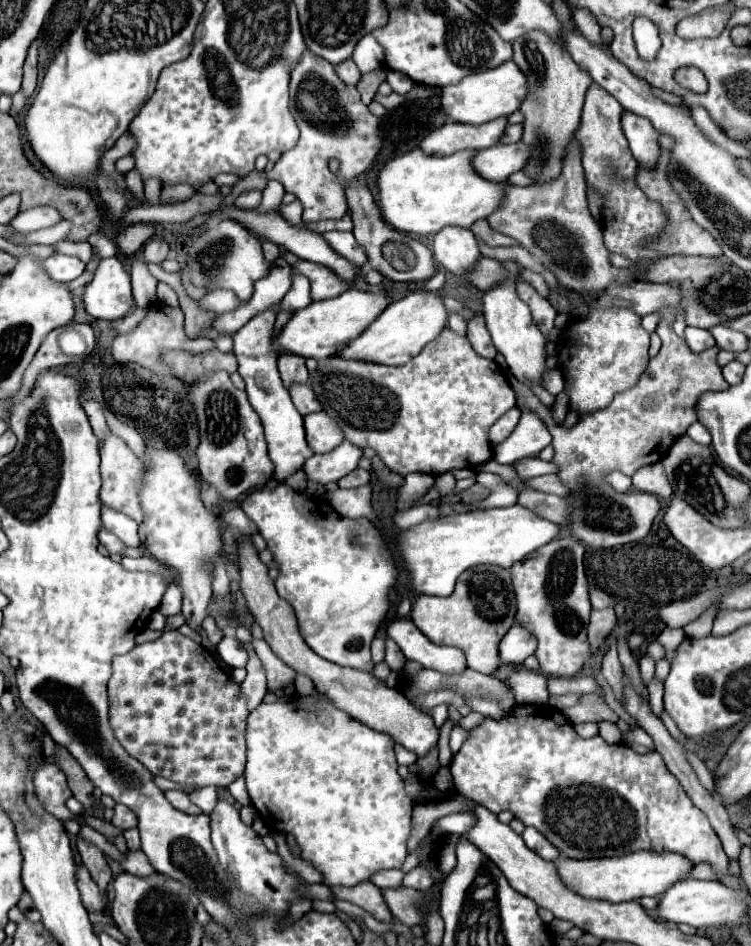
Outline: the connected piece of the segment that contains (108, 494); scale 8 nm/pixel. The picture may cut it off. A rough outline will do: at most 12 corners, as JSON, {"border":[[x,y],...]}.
{"border":[[115,434],[101,448],[101,502],[143,522],[143,462]]}

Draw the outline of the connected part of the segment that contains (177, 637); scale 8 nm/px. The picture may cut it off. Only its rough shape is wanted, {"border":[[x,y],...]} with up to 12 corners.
{"border":[[177,630],[113,658],[109,718],[155,776],[229,786],[247,702]]}

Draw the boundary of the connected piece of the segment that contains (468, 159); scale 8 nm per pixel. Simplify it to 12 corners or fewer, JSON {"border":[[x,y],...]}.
{"border":[[417,148],[377,176],[395,230],[471,228],[509,182],[481,178],[473,150]]}

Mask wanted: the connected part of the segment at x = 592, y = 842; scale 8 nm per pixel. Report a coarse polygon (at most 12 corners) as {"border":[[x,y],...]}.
{"border":[[549,706],[487,718],[449,766],[567,858],[651,850],[659,790],[685,854],[729,858],[661,754],[583,740]]}

